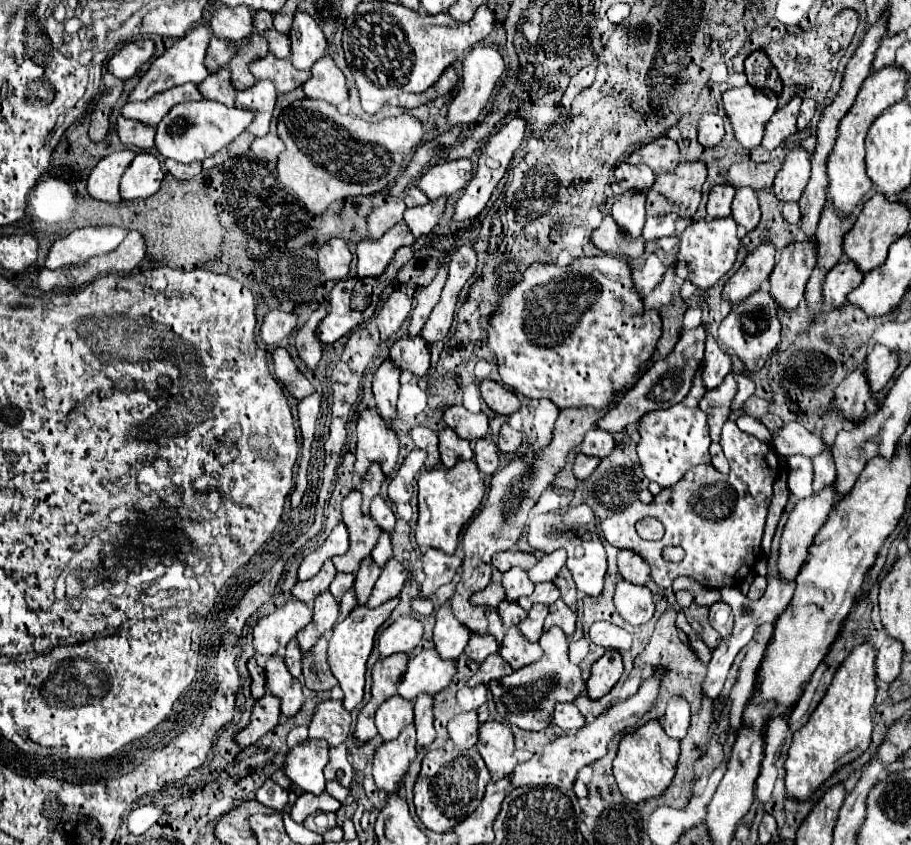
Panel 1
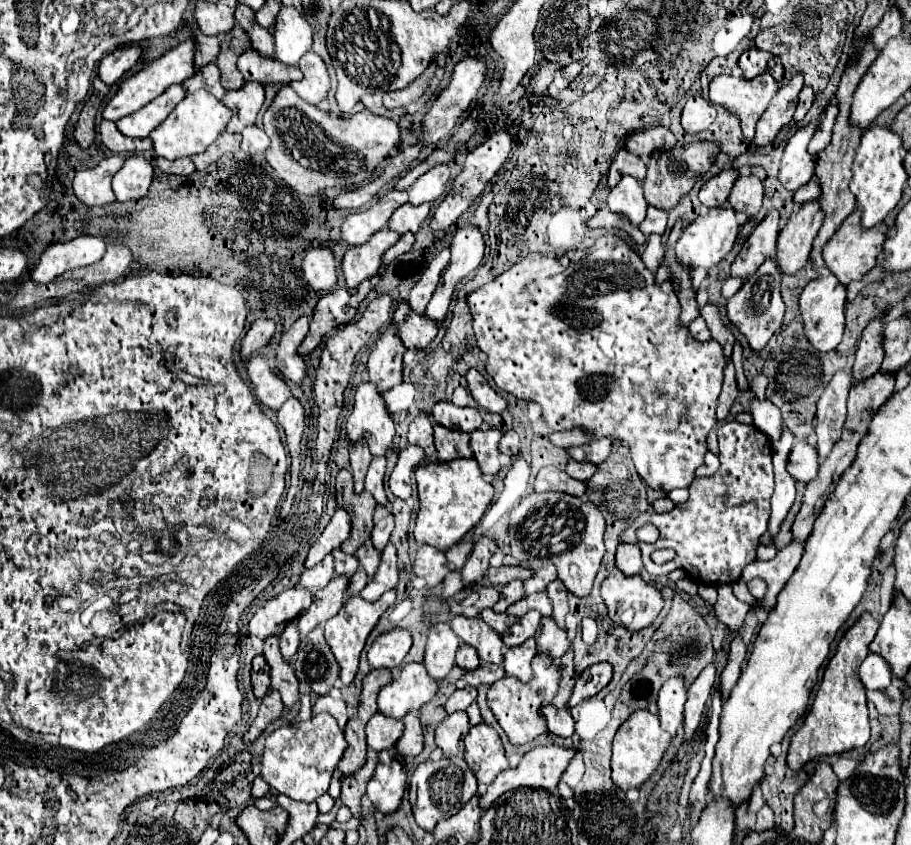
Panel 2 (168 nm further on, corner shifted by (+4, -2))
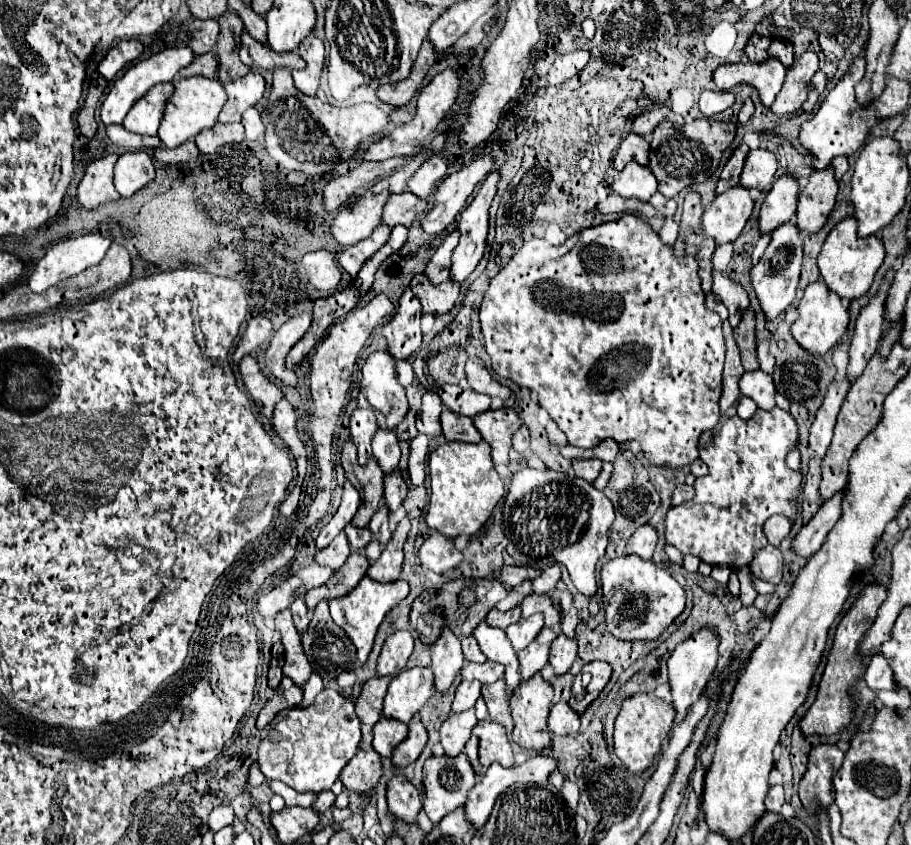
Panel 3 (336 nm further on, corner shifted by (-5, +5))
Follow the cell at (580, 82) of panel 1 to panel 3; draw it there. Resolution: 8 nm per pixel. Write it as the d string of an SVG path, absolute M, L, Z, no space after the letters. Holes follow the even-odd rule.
M575 50L569 54L563 54L561 58L555 60L555 66L549 70L549 82L551 84L561 84L567 78L573 78L577 72L585 68L589 62L589 52L587 50Z

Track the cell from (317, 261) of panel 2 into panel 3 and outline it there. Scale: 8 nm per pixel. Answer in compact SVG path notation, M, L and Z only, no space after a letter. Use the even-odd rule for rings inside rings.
M315 250L307 252L303 256L303 266L309 274L309 282L317 288L323 290L325 294L333 294L339 280L341 280L341 270L333 258L331 252L327 250Z

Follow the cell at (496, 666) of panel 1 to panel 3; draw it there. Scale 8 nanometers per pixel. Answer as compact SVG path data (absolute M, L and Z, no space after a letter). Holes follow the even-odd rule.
M469 662L463 670L461 670L461 676L463 680L479 680L483 684L493 684L495 680L503 678L503 664L499 662L485 662L485 664L475 664L475 662Z

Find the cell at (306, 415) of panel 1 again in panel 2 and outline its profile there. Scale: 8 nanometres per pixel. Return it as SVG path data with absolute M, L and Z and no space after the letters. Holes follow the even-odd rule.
M292 397L278 409L276 421L286 433L286 445L288 445L290 457L292 457L290 473L292 473L292 477L296 477L300 473L300 439L302 439L302 431L304 431L304 407Z

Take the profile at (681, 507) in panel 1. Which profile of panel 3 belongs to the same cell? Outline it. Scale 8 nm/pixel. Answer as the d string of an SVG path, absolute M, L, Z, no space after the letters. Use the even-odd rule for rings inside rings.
M773 408L771 412L757 410L749 420L739 416L731 416L715 434L713 446L707 450L699 450L701 460L709 466L709 474L695 480L695 498L675 506L665 516L665 544L675 546L683 554L697 556L705 564L725 564L729 568L749 566L753 562L753 554L767 546L767 538L763 534L763 524L773 514L785 514L787 518L795 518L795 506L789 500L799 496L801 476L791 472L785 466L787 448L797 444L797 424L791 414L781 408Z

